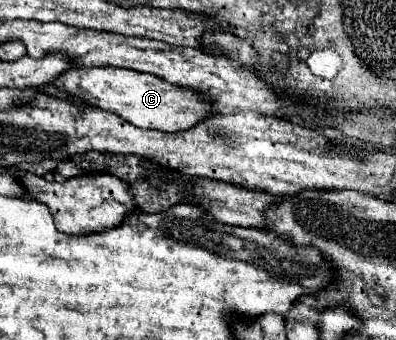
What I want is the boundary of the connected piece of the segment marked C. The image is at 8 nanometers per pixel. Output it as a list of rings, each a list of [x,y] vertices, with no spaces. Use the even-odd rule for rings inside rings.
[[[71,67],[61,73],[51,85],[67,95],[73,95],[81,101],[87,101],[103,111],[115,113],[127,123],[133,123],[141,129],[159,129],[159,131],[183,131],[185,127],[193,127],[199,119],[213,115],[211,107],[205,99],[189,89],[177,87],[163,79],[157,79],[149,73],[139,73],[131,69],[119,67]]]

